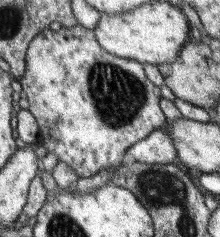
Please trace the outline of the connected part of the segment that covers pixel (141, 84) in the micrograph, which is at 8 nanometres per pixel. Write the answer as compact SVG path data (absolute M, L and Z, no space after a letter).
M81 25L61 27L58 32L52 32L49 27L41 31L29 44L25 75L18 81L27 94L28 112L37 119L39 142L48 153L59 156L79 179L119 166L126 160L125 152L130 146L167 123L159 105L162 98L159 87L147 79L141 63L106 52L99 46L93 31Z

